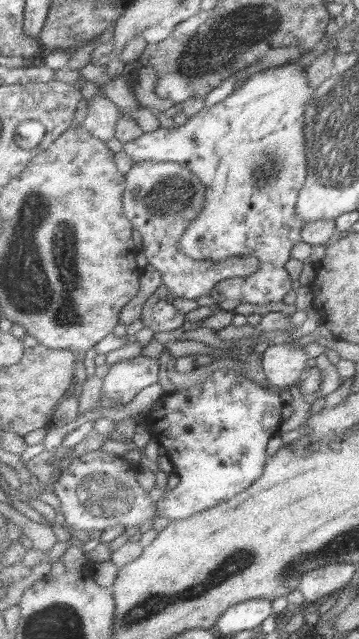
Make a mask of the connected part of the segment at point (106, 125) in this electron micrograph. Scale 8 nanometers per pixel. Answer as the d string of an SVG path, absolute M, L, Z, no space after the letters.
M98 87L89 103L89 113L83 120L83 128L107 143L111 138L116 138L117 125L122 119L120 110L115 102L106 97L102 88Z

